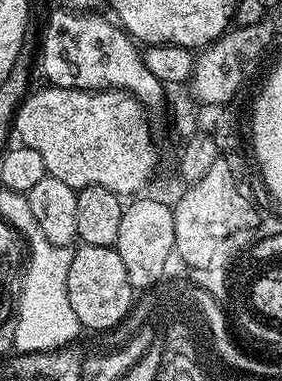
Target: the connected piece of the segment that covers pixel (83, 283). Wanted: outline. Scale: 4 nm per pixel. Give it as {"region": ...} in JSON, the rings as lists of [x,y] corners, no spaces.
{"region":[[[81,244],[71,258],[71,270],[67,270],[67,296],[71,298],[71,310],[75,310],[75,318],[79,318],[82,329],[94,328],[99,334],[105,334],[115,327],[135,301],[135,289],[127,278],[127,269],[123,267],[123,258],[119,258],[116,247]]]}

